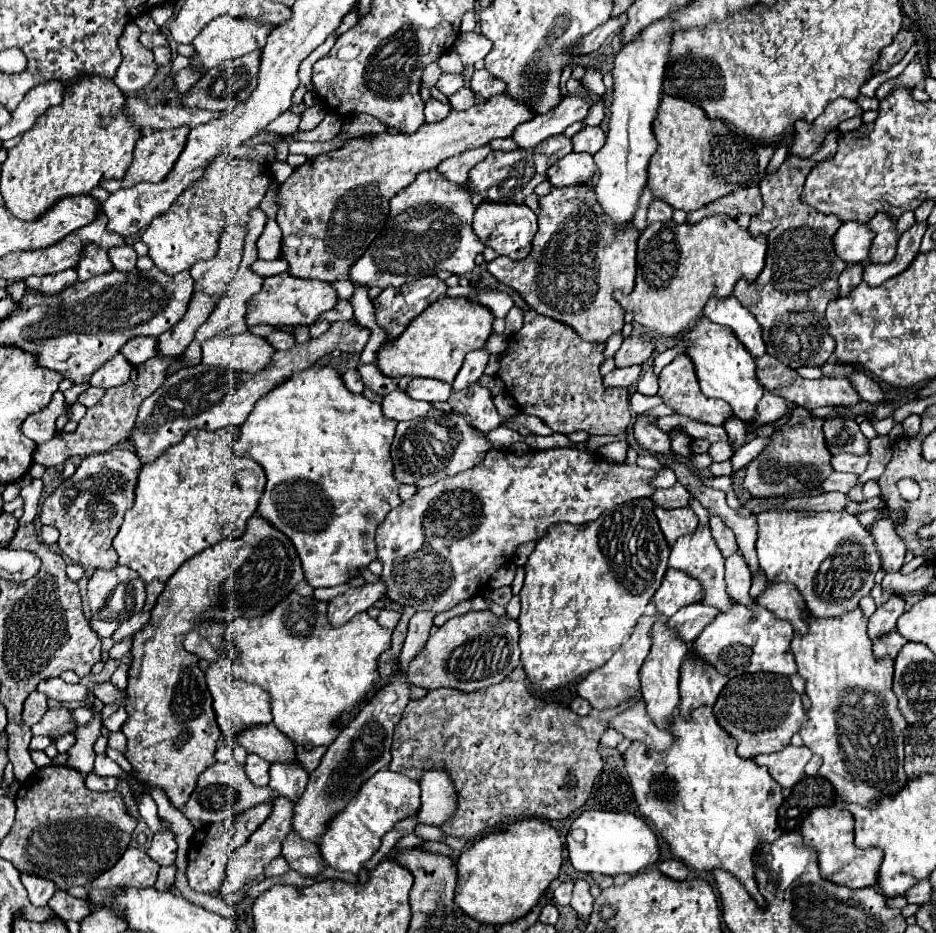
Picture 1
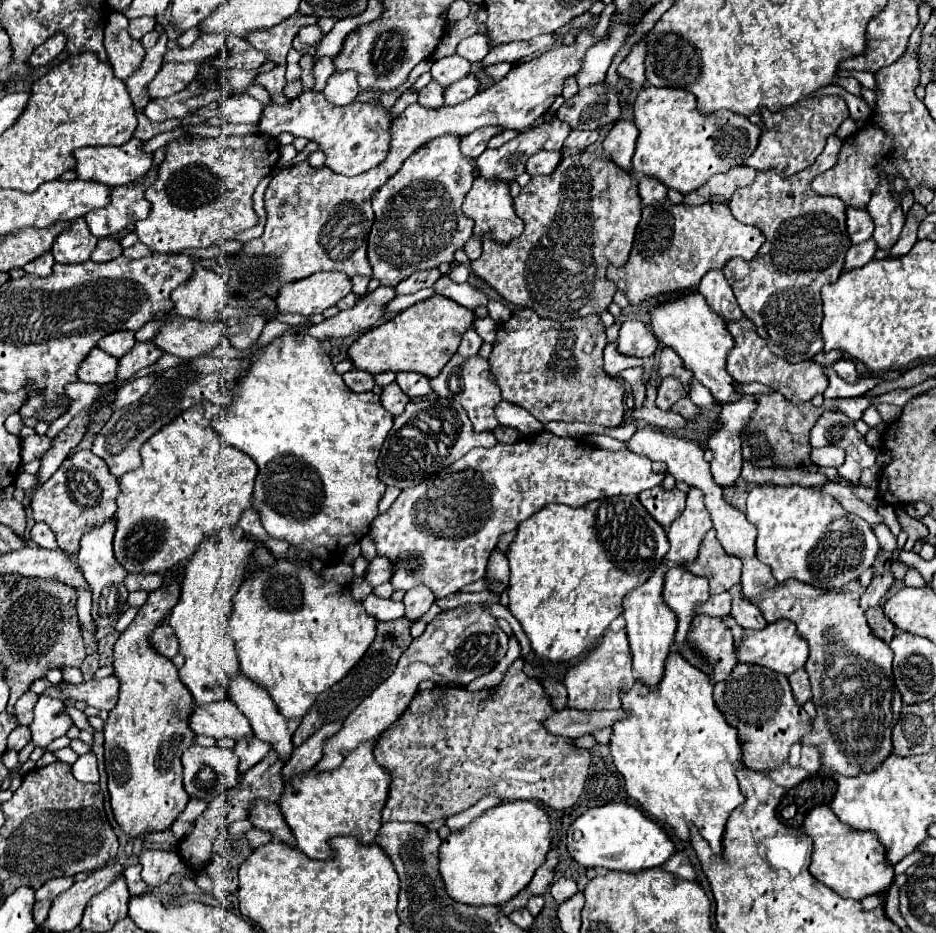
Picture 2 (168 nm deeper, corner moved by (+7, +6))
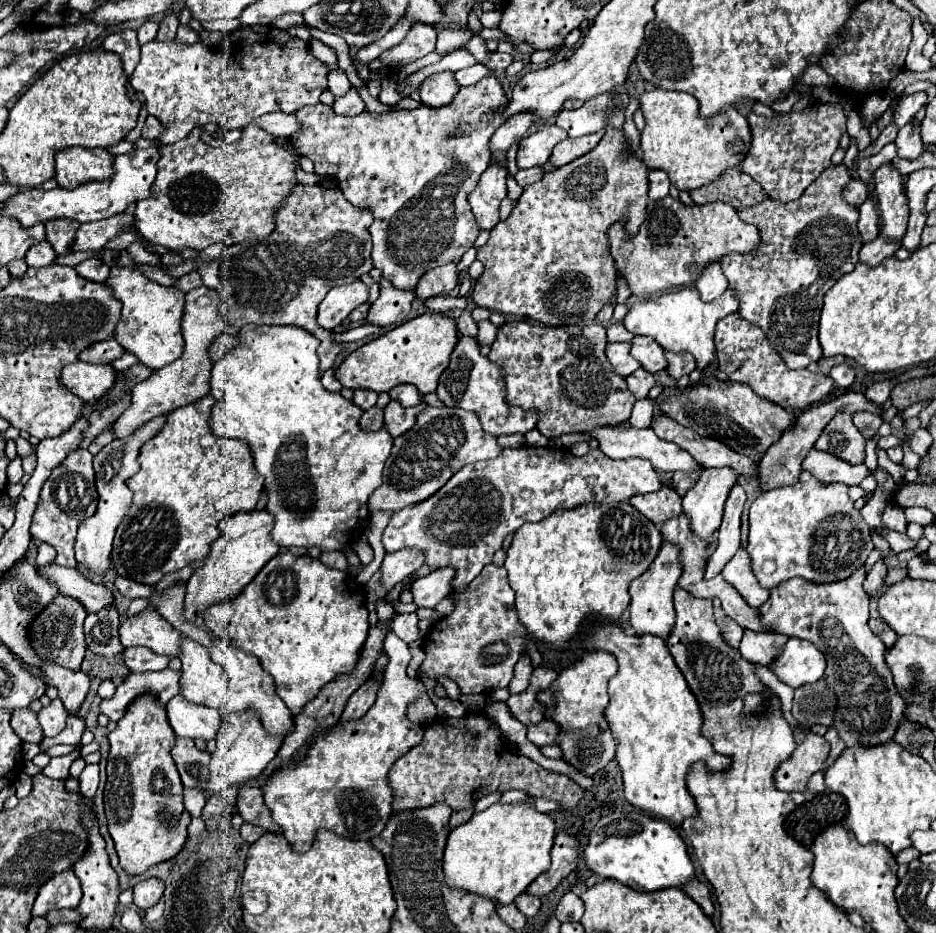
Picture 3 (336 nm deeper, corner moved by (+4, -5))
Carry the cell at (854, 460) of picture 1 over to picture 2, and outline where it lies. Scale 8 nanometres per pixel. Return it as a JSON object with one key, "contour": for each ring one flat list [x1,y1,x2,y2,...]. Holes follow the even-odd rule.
{"contour":[[825,446,825,448,813,448,811,460,815,466,831,466,839,468,845,462,845,452,837,446]]}

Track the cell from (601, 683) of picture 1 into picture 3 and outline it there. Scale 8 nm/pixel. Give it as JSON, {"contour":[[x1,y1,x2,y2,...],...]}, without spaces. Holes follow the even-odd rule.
{"contour":[[592,651,586,653,572,667,564,669,554,687,538,695,542,703,548,705,548,719,560,725,558,745,564,751,564,759,586,775,594,775,598,769,606,767,614,759,616,741,612,737,608,721,604,719,604,711,608,707,608,681,618,673,616,657,608,651]]}

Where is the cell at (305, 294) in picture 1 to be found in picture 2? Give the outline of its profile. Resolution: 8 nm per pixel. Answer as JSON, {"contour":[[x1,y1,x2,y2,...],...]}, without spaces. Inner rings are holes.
{"contour":[[317,272,309,278,299,280,299,282,285,284,281,288,279,296,275,298,275,302,281,312,297,312,303,316,311,316,311,314,321,314,329,306,335,306,349,292,351,292,351,278,347,274,343,274,343,272]]}

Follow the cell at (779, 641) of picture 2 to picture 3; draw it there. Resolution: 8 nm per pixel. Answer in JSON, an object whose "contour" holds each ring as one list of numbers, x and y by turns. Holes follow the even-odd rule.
{"contour":[[790,637,784,643,780,655,774,657,768,667,782,683,796,689,806,683,816,683,822,677,824,655,820,655,810,641]]}

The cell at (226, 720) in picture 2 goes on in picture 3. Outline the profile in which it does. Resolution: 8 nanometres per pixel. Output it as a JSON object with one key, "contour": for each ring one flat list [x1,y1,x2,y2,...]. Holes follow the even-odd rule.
{"contour":[[176,695,166,705,168,721,176,733,176,737,190,739,216,739,218,731,224,725,224,715,220,709,210,709,204,705,188,703,182,695]]}

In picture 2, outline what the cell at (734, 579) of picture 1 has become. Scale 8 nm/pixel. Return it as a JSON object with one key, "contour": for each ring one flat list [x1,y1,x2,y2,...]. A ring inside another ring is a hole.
{"contour":[[733,586,731,590,729,590,731,594,733,594,733,610,731,610,731,616,735,618,735,622,741,626,741,628,745,628,745,630,761,630,761,628,765,628,765,618,761,616,761,612,759,612,759,608,757,606,753,606,753,604,749,604,747,600,741,600,739,598,739,594,741,594,741,588,739,586]]}

